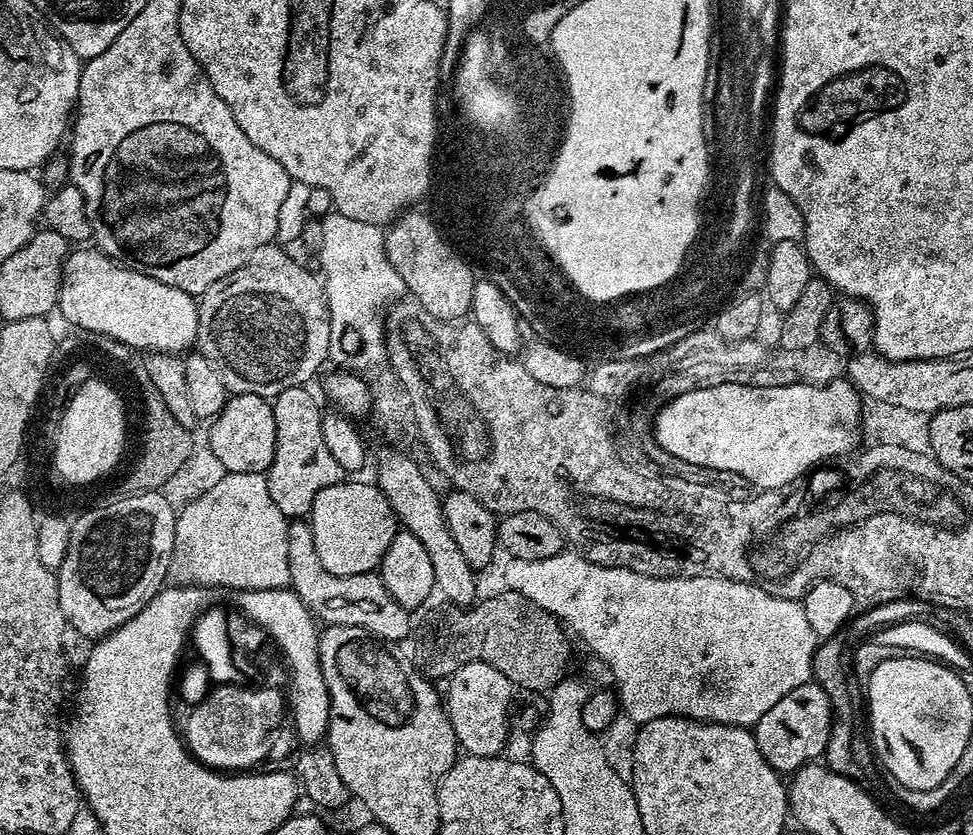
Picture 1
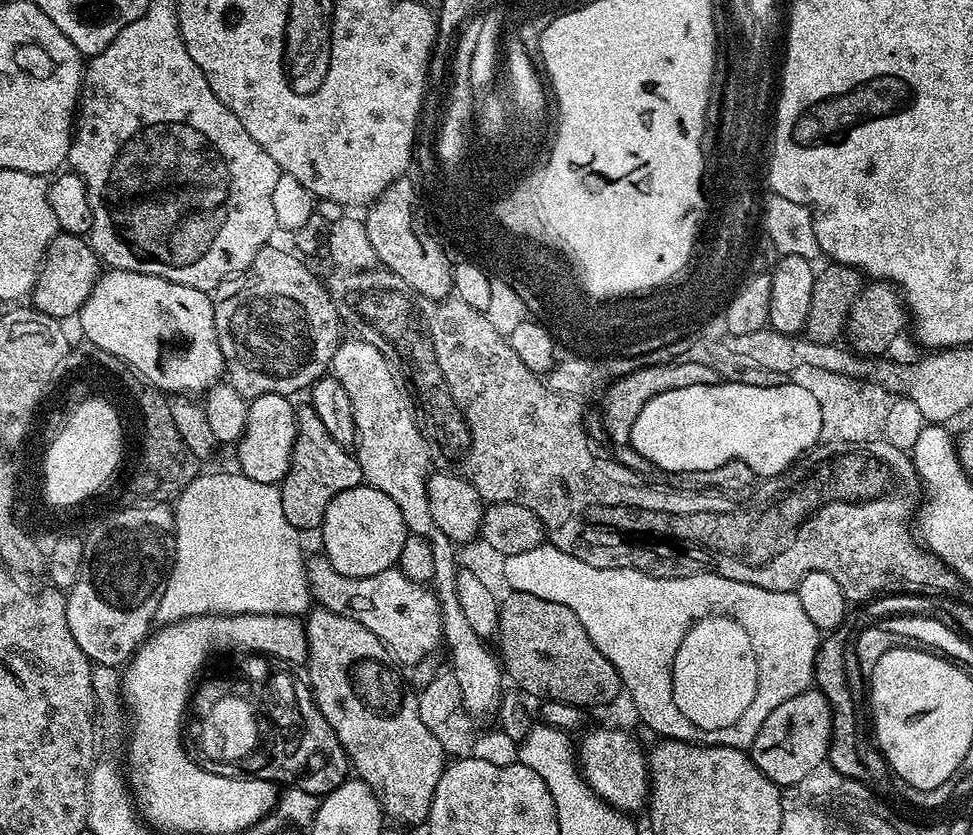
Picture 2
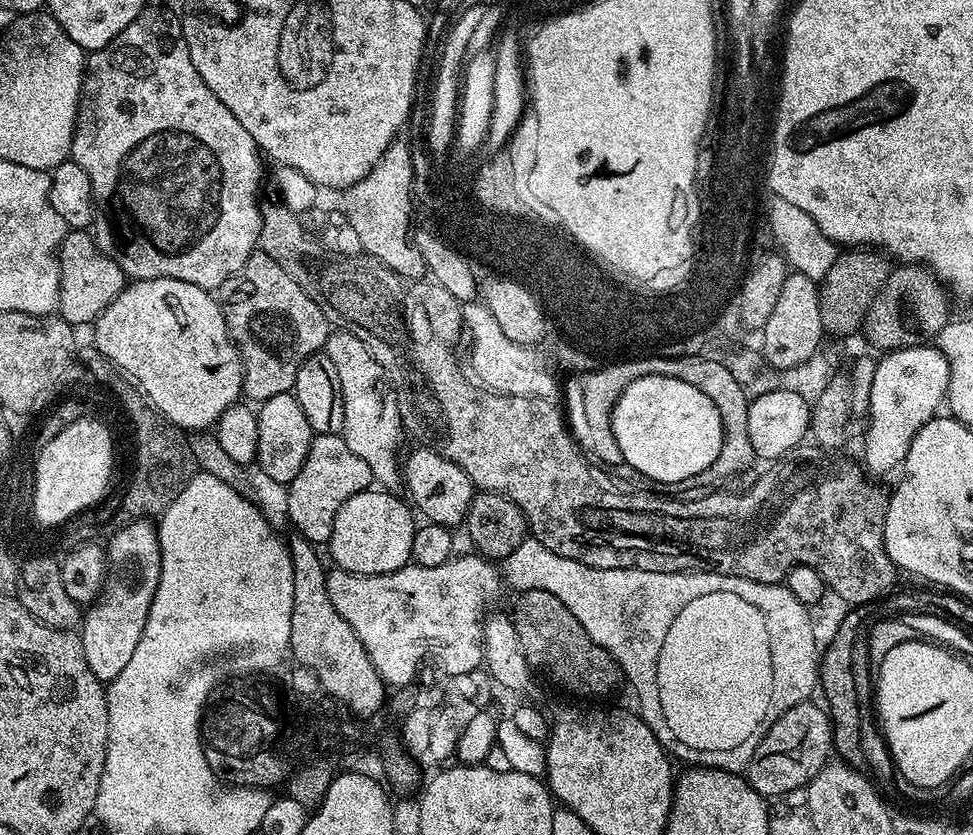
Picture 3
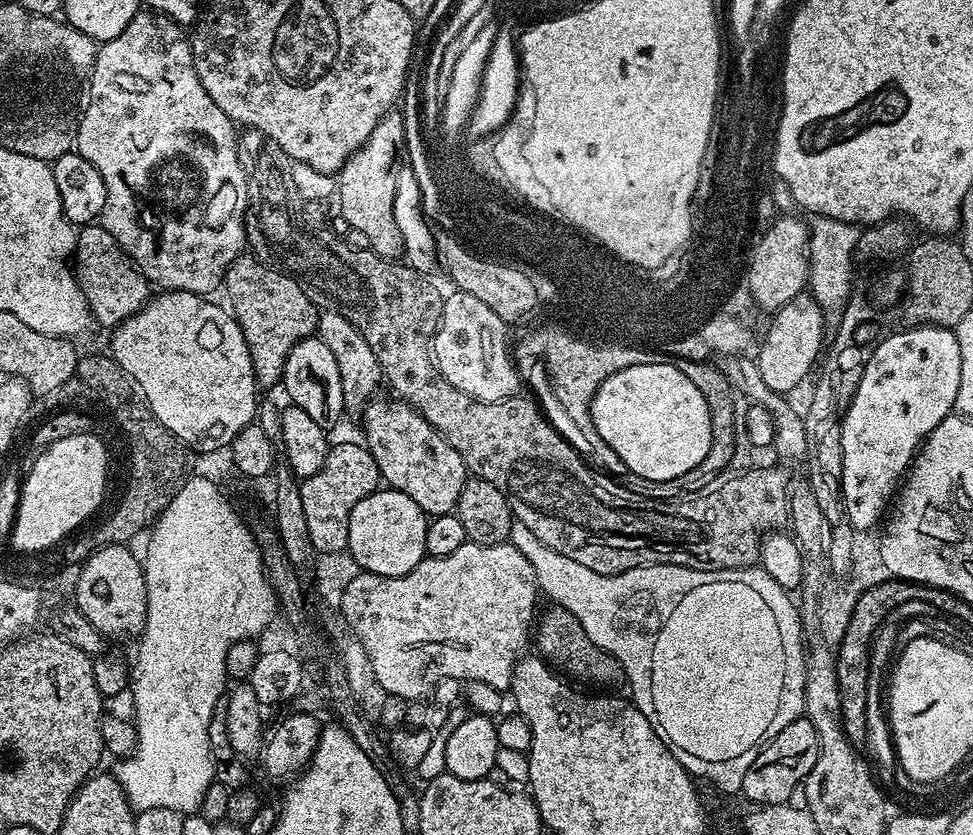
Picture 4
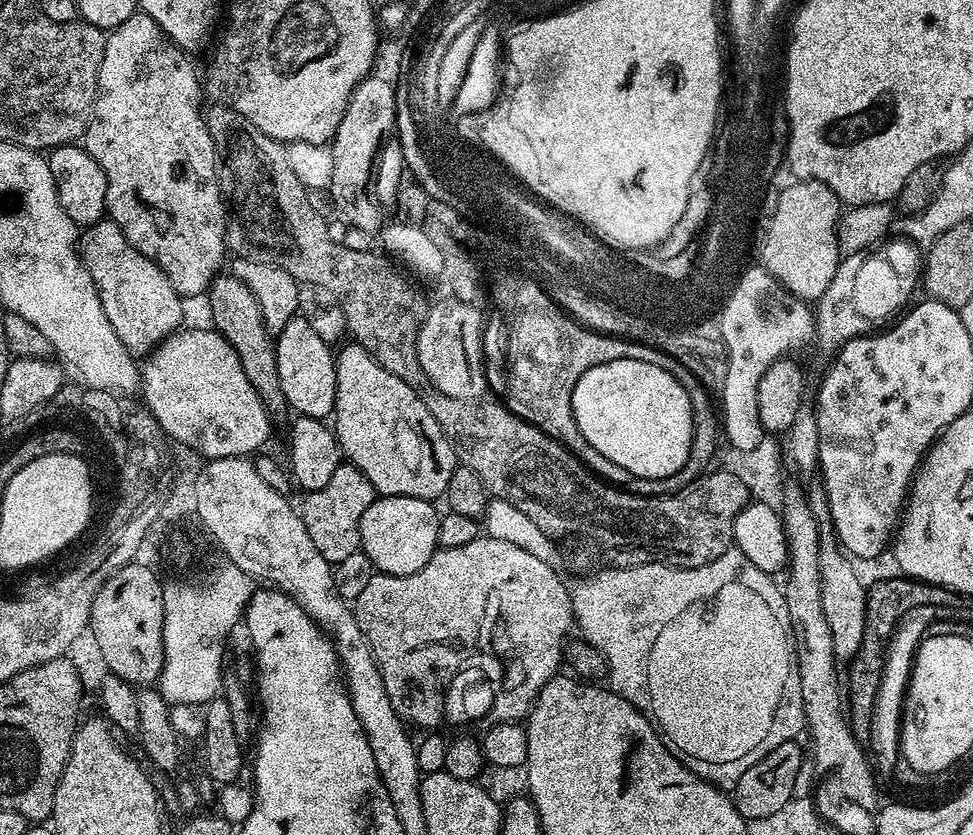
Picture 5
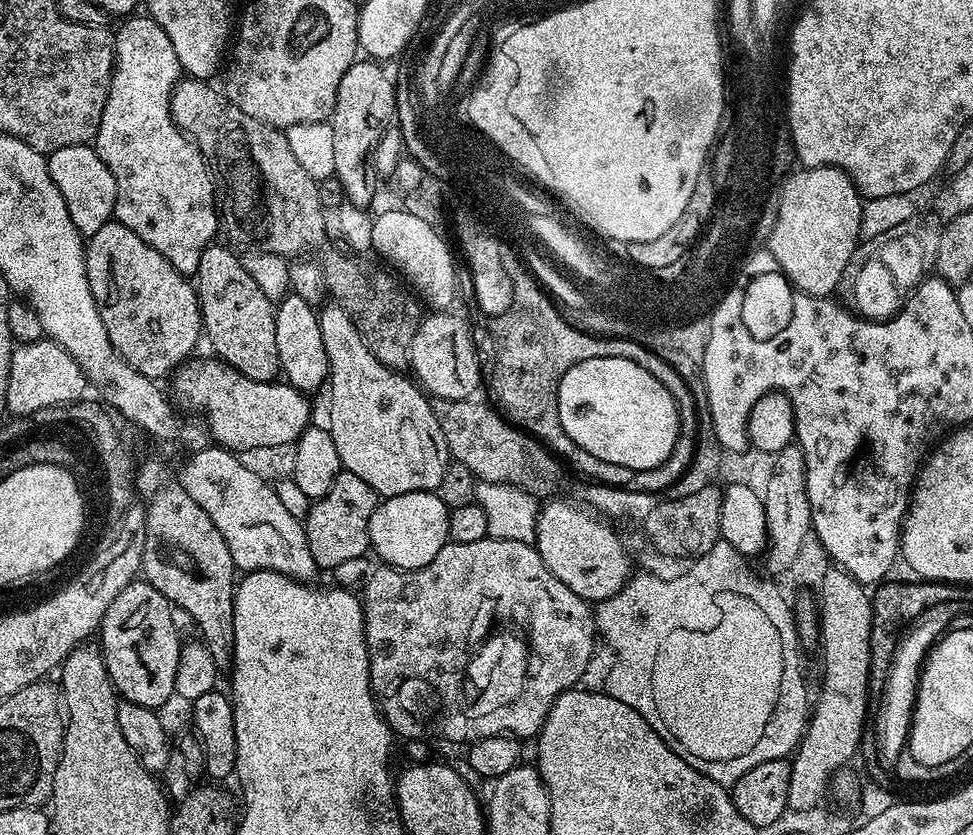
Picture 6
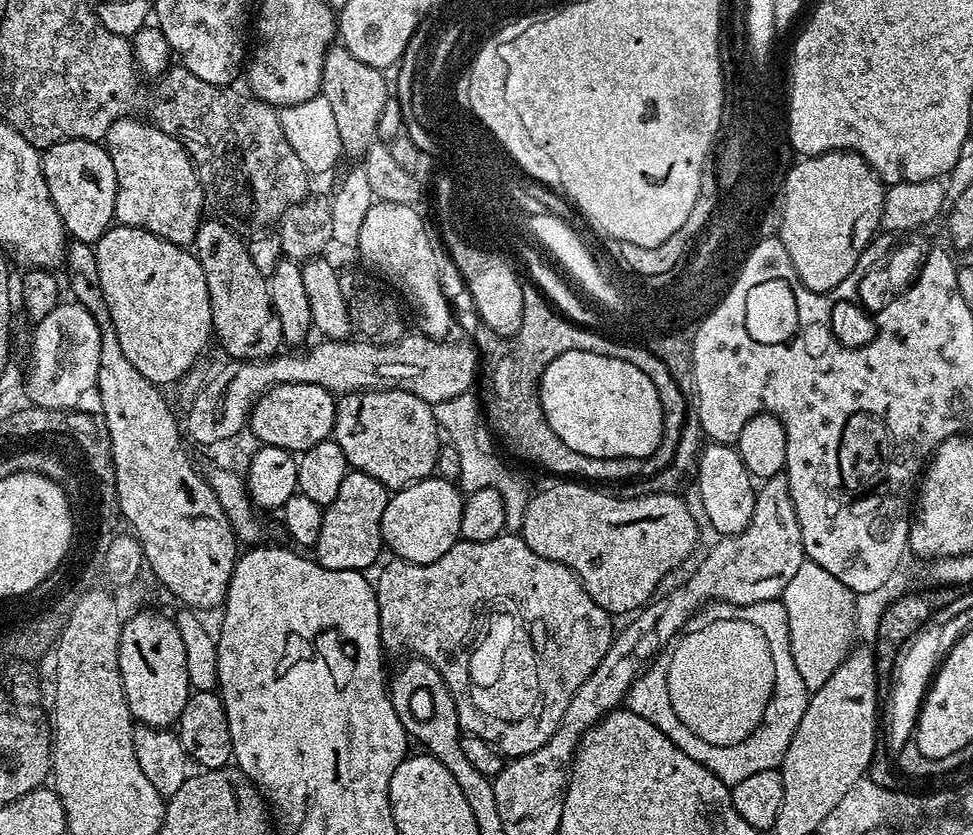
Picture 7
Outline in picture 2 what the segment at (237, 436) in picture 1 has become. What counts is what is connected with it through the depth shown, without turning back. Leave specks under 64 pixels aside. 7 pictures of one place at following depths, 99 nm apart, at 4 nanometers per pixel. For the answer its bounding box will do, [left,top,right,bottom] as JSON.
[234,394,297,485]

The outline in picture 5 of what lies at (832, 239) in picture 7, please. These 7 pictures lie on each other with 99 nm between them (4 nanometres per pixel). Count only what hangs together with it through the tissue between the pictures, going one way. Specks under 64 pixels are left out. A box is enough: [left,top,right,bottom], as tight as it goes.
[759,180,842,302]

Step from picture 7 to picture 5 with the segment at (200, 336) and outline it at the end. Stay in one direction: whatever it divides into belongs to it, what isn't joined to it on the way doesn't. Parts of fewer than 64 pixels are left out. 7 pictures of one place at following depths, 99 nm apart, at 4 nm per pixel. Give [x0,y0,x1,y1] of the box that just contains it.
[82,218,185,357]

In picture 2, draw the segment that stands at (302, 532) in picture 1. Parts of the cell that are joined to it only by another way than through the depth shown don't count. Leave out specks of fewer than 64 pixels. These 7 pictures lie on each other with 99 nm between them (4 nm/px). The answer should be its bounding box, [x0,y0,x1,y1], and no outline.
[306,554,442,666]

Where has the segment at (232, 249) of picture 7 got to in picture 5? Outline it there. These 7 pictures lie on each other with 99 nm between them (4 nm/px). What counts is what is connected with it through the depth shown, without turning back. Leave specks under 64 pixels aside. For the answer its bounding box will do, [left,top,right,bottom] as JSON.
[206,274,289,418]

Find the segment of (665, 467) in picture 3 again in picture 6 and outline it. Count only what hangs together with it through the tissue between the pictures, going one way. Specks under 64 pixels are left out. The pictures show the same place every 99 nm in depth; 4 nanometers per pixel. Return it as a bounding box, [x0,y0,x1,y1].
[558,356,682,472]

